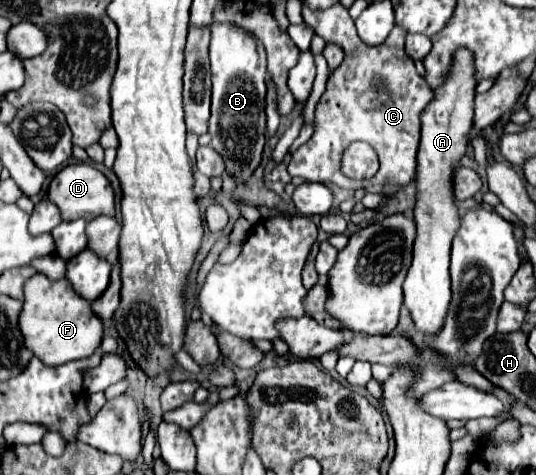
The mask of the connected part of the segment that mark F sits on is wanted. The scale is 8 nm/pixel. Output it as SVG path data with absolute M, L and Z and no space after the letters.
M36 273L24 287L26 299L18 323L32 353L48 365L64 365L74 359L90 357L102 341L102 319L92 311L92 303L78 295L68 279L50 281L46 275Z

